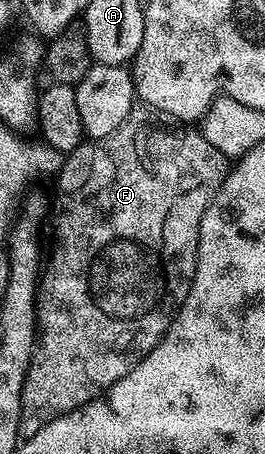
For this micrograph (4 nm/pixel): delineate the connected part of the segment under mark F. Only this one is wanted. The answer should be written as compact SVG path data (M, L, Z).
M146 107L132 108L131 115L113 135L100 140L88 139L78 144L72 152L66 153L63 166L57 173L59 217L55 220L55 249L51 252L51 261L48 264L46 261L37 285L35 297L37 347L23 379L23 405L19 415L20 437L26 438L37 434L37 430L41 430L51 420L78 408L84 408L92 400L100 399L121 378L125 378L125 374L129 374L133 366L137 366L140 360L144 360L155 349L157 342L167 333L171 318L177 311L177 305L189 294L191 279L195 276L197 266L201 218L205 218L205 210L211 205L211 199L218 194L220 186L225 182L229 171L229 157L221 154L217 146L206 140L198 127L172 126L170 123L151 124L150 115L152 116L152 113Z

